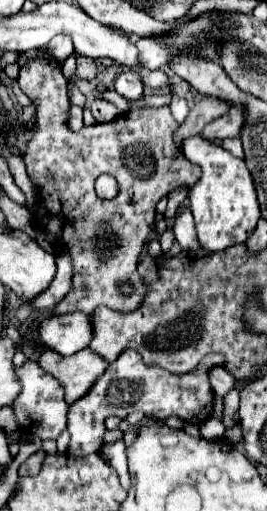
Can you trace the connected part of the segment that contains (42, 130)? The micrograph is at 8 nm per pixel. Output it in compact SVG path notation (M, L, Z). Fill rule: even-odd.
M47 58L25 60L17 82L37 102L37 122L23 152L27 174L39 192L33 212L35 228L53 236L57 256L67 254L73 262L73 286L51 314L83 312L91 316L97 306L123 312L135 310L145 296L137 262L155 232L155 204L177 186L193 186L201 174L197 166L187 162L171 138L177 122L169 106L135 108L111 122L71 132L65 126L70 102L61 102L61 92L67 92L67 80L59 64ZM99 174L117 178L117 198L101 200L95 194L93 182ZM123 284L131 288L131 294L121 292Z

